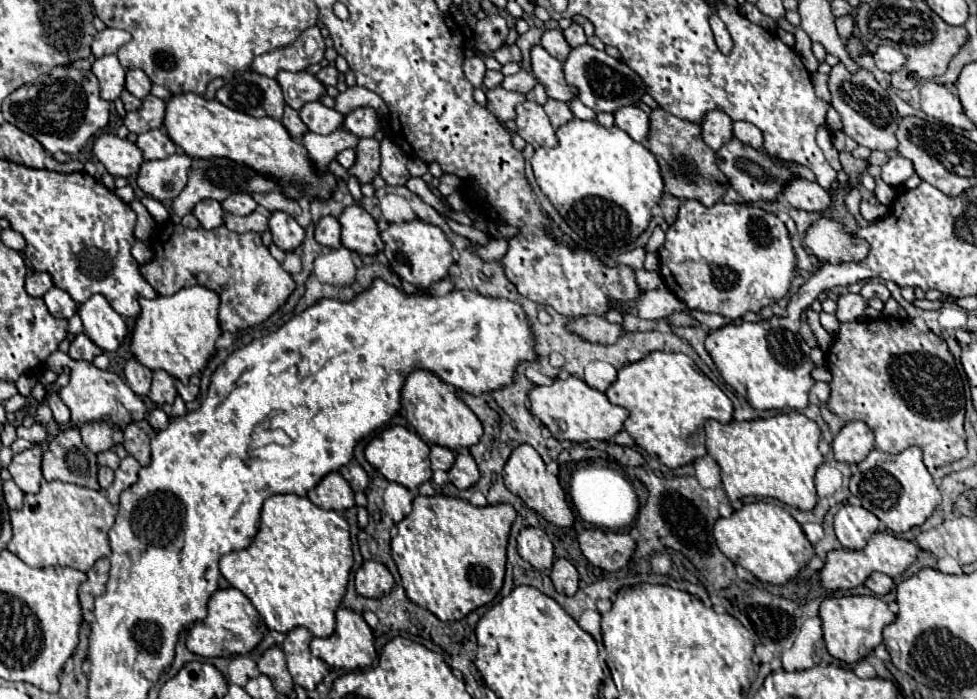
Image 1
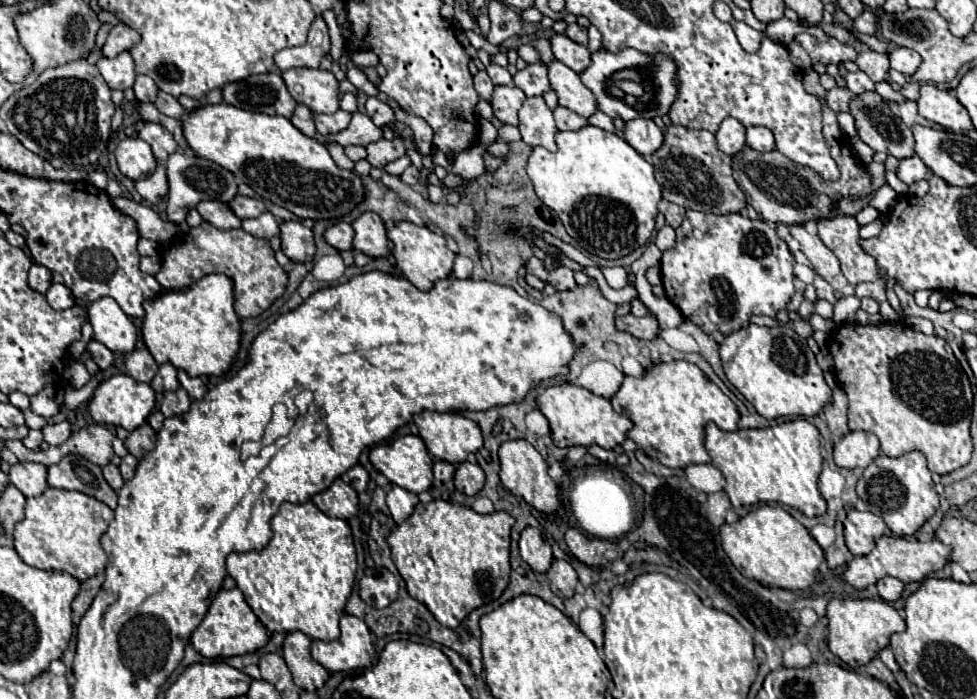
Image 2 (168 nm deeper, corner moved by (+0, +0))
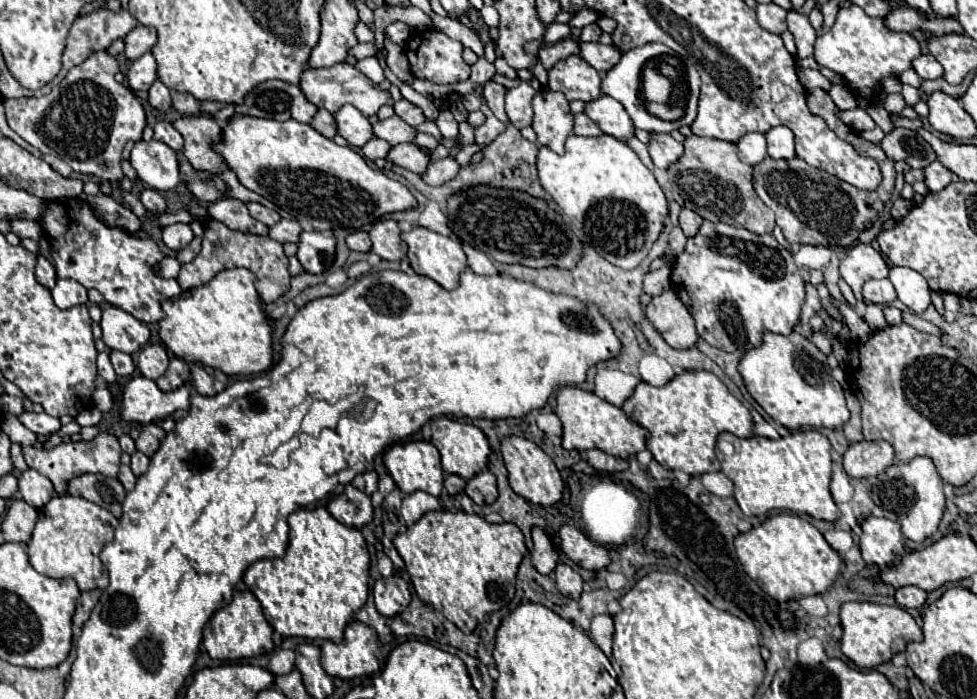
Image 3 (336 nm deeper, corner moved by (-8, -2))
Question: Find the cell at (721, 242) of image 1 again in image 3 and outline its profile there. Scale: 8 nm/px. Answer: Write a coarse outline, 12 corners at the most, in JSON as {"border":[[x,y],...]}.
{"border":[[702,221],[670,283],[712,347],[788,335],[804,281],[774,235]]}

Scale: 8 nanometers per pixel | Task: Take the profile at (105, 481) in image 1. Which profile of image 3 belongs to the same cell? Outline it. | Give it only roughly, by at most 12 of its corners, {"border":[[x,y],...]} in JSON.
{"border":[[120,465],[118,479],[132,491],[136,477],[128,465]]}

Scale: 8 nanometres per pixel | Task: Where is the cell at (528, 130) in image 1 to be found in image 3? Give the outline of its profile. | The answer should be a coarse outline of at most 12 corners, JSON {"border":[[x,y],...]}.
{"border":[[560,91],[532,99],[536,143],[564,153],[572,133],[568,99]]}

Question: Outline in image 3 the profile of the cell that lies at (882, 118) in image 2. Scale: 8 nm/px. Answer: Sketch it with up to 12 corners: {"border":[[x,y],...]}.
{"border":[[894,127],[880,147],[888,159],[922,169],[936,161],[916,131]]}

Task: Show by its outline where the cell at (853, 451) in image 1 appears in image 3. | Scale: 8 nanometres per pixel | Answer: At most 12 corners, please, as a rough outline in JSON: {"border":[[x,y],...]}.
{"border":[[858,441],[844,453],[850,477],[880,475],[894,463],[888,441]]}

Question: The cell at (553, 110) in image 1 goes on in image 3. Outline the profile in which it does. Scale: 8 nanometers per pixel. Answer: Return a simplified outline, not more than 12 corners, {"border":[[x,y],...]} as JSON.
{"border":[[584,113],[574,115],[576,135],[602,135]]}

